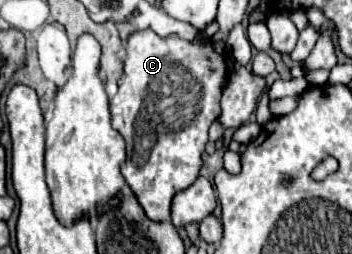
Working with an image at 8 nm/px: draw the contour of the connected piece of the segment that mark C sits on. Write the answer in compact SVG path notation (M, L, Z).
M150 28L146 30L134 30L128 40L126 40L126 58L124 58L124 80L120 84L120 90L118 94L110 100L110 112L112 112L112 126L122 134L122 138L126 140L126 162L124 162L124 168L122 168L122 174L126 178L126 182L130 184L132 192L136 194L140 206L144 208L146 216L150 220L170 220L170 206L172 206L172 198L176 192L188 188L200 174L200 168L202 168L202 152L204 152L204 146L208 142L208 128L210 124L220 116L220 96L222 96L222 88L226 84L226 78L228 78L228 72L230 72L230 64L228 64L228 58L220 52L216 52L212 48L212 42L188 42L188 40L182 40L178 38L176 34L170 34L168 38L160 38L156 32L152 32Z

